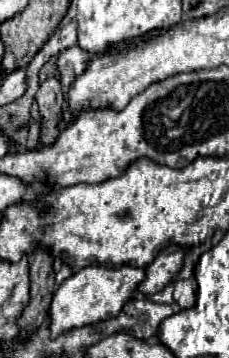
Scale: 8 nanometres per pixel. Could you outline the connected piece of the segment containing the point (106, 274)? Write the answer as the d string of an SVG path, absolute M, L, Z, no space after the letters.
M88 266L66 278L52 296L50 304L50 338L54 340L62 332L82 328L118 316L122 306L130 300L138 282L142 282L142 268L132 266Z

